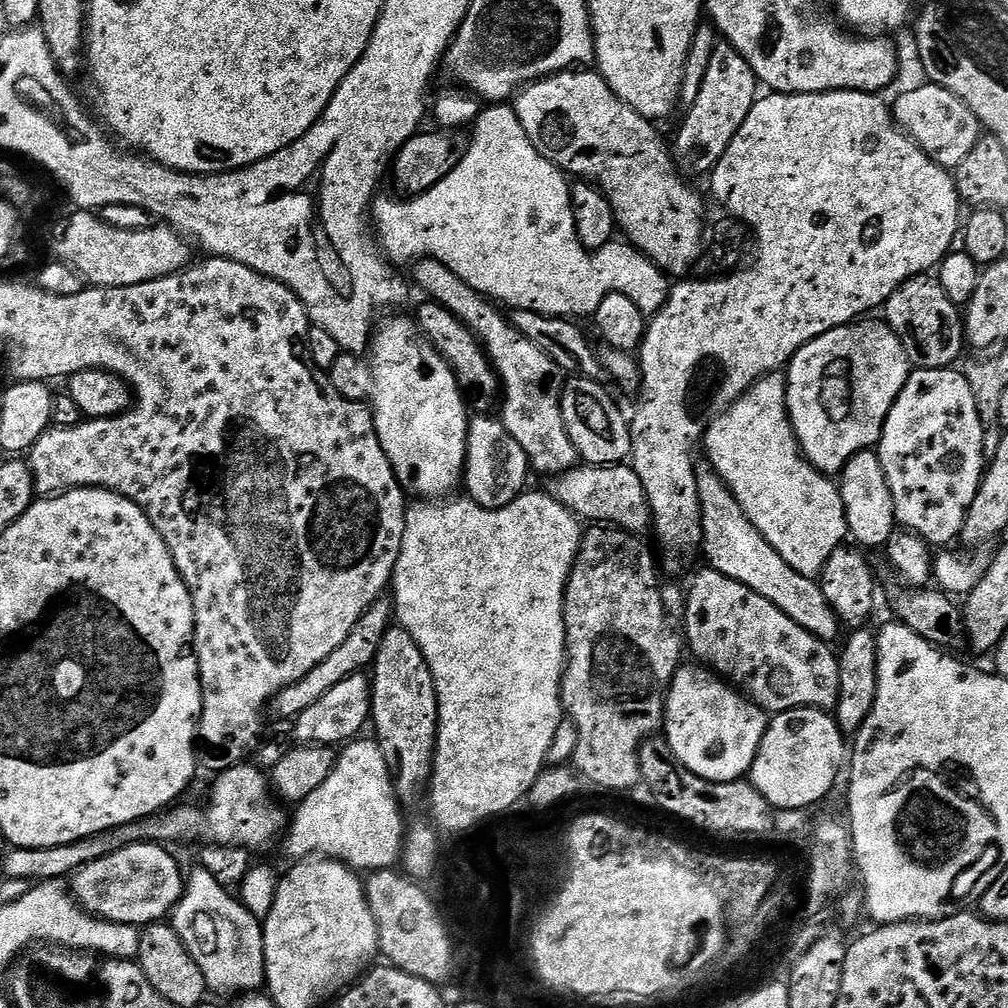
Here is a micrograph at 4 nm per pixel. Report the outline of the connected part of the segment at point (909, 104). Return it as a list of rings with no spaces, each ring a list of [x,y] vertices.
[[[924,82],[921,88],[912,88],[897,98],[891,105],[892,119],[906,135],[911,136],[922,151],[938,166],[955,170],[970,154],[982,135],[980,119],[950,90],[931,82]]]

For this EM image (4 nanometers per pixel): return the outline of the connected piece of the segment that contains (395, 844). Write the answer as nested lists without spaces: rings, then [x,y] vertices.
[[[357,738],[345,745],[337,755],[332,772],[295,809],[286,829],[288,852],[293,861],[305,858],[339,860],[353,870],[388,870],[401,859],[406,835],[400,817],[402,805],[396,799],[394,777],[387,770],[368,772],[368,744]]]

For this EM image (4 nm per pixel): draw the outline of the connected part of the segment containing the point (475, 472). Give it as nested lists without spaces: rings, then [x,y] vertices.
[[[475,415],[468,423],[466,444],[467,456],[462,482],[469,499],[484,509],[500,509],[523,493],[530,473],[528,456],[506,430],[503,421]]]

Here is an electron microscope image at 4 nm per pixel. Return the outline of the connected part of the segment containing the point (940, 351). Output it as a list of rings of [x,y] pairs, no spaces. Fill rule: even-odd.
[[[931,275],[912,276],[902,286],[898,286],[898,290],[894,290],[894,294],[890,294],[890,298],[882,306],[883,312],[883,319],[892,327],[894,334],[898,334],[913,369],[951,368],[957,363],[955,360],[959,358],[960,351],[965,351],[966,341],[961,309],[954,302],[950,302],[950,298],[946,298],[946,290],[942,290],[939,279]]]

